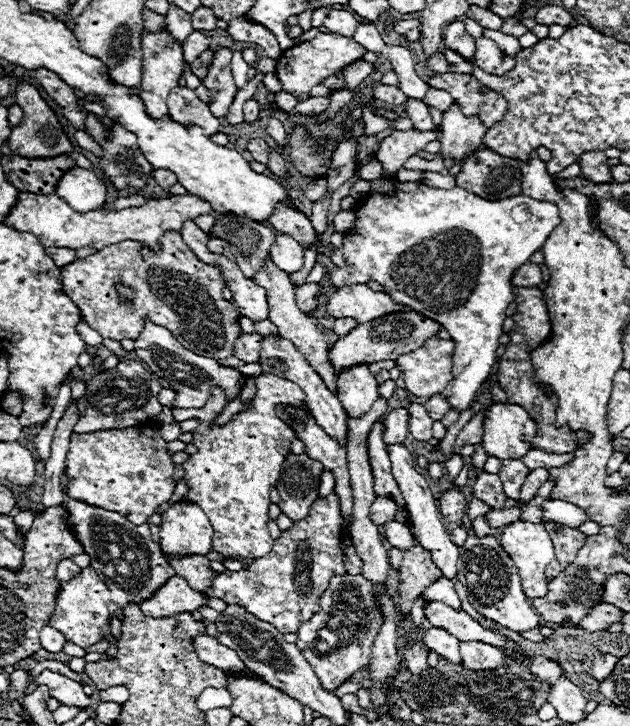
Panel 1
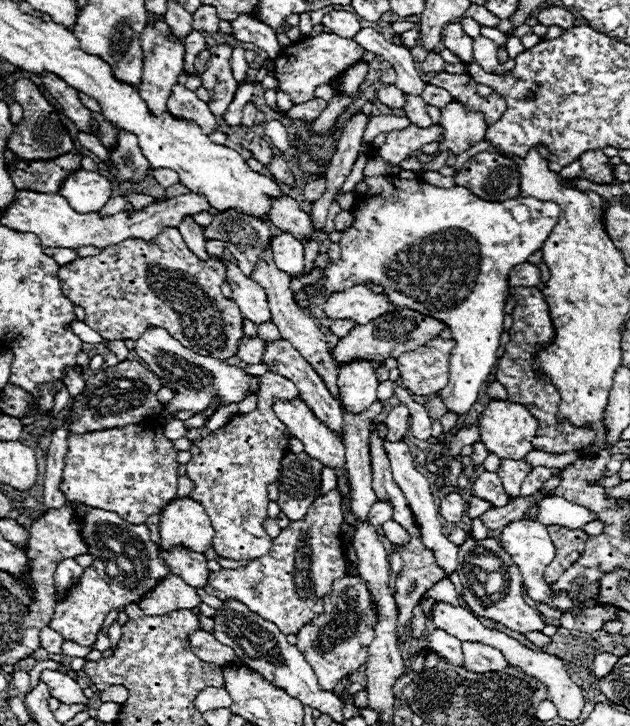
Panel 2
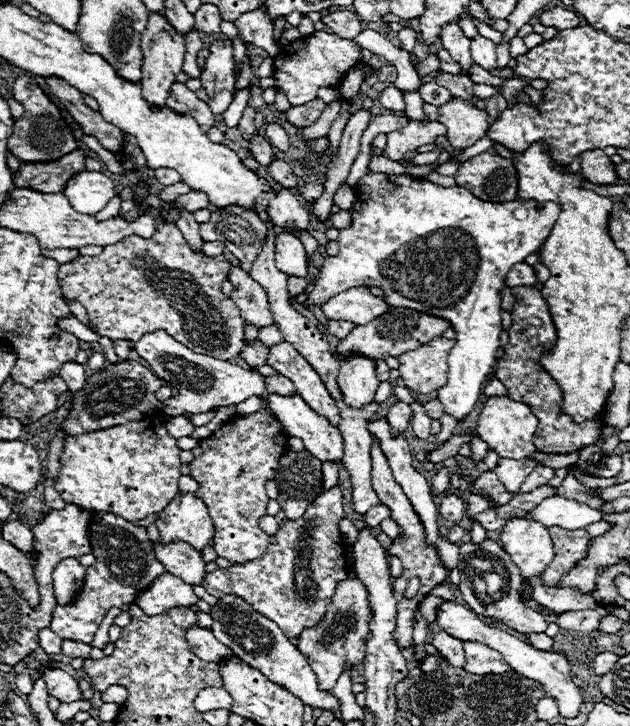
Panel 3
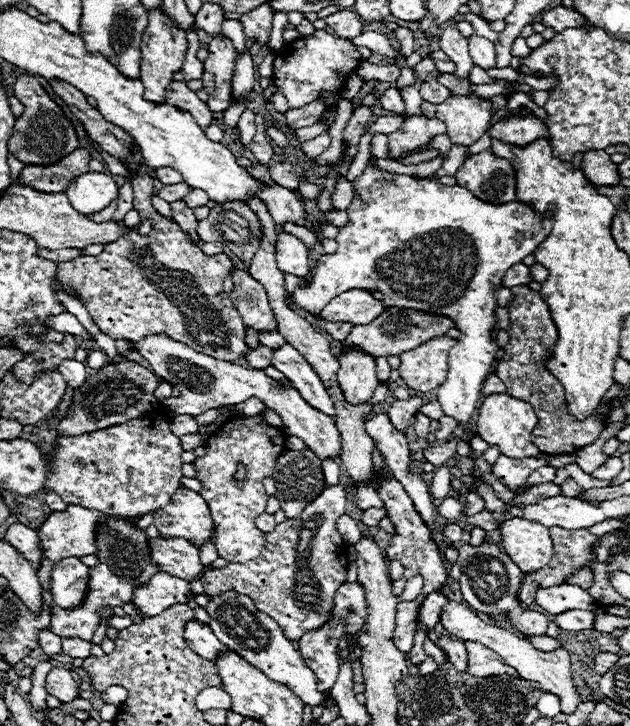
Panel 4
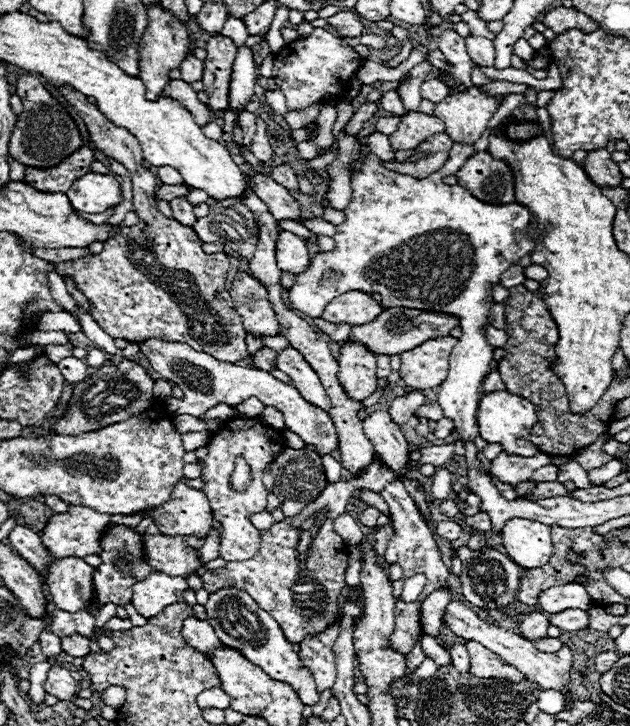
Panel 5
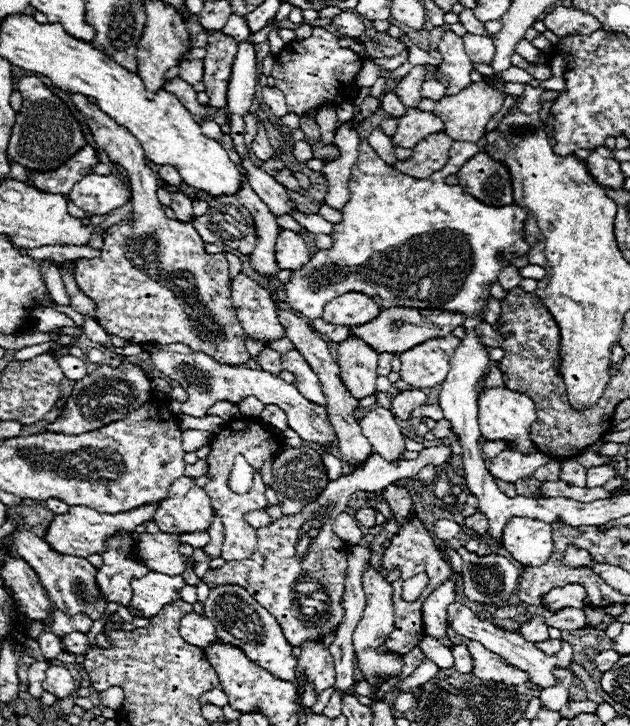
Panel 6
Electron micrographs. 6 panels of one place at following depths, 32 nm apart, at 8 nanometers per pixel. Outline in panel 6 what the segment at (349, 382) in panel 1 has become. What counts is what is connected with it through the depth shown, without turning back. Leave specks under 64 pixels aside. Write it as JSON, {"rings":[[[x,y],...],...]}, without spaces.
{"rings":[[[352,334],[342,340],[338,346],[338,366],[340,378],[354,398],[360,400],[376,392],[378,354],[366,342]]]}

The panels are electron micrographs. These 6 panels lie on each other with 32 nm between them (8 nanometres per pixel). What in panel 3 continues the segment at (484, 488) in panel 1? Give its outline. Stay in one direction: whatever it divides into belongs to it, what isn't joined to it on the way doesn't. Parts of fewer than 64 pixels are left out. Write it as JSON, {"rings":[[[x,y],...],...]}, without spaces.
{"rings":[[[484,472],[480,474],[480,478],[472,484],[474,494],[482,494],[482,490],[486,490],[498,504],[508,504],[512,500],[512,494],[508,490],[504,490],[502,482],[496,478],[494,472]]]}

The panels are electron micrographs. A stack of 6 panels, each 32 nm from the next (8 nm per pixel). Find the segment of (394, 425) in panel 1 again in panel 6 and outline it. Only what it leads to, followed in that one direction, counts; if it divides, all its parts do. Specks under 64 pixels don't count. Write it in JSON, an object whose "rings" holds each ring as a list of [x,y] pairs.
{"rings":[[[402,390],[394,400],[392,400],[392,412],[400,420],[408,420],[410,412],[418,406],[424,406],[428,402],[428,396],[422,390]]]}

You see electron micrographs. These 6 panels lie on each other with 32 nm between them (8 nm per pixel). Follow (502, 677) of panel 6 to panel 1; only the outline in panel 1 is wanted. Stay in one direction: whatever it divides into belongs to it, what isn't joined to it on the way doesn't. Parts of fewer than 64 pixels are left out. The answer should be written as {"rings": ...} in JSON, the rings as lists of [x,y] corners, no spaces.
{"rings":[[[460,642],[462,666],[468,670],[494,670],[504,666],[504,654],[484,642]]]}

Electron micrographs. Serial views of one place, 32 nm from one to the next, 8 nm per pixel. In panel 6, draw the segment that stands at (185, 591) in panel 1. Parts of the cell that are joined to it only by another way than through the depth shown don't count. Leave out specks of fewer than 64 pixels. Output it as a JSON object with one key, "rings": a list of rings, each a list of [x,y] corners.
{"rings":[[[150,572],[144,578],[134,578],[132,582],[132,602],[130,606],[142,610],[146,618],[160,612],[164,604],[180,598],[180,588],[184,586],[182,576],[168,576],[160,572]]]}

